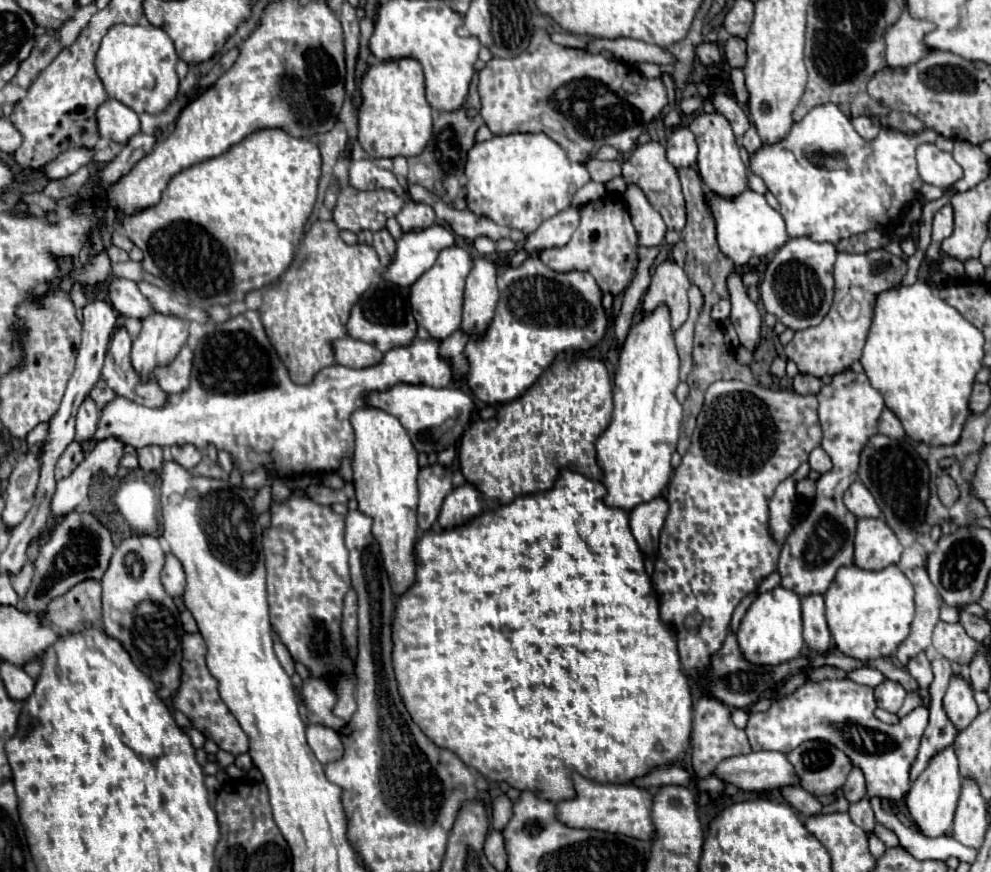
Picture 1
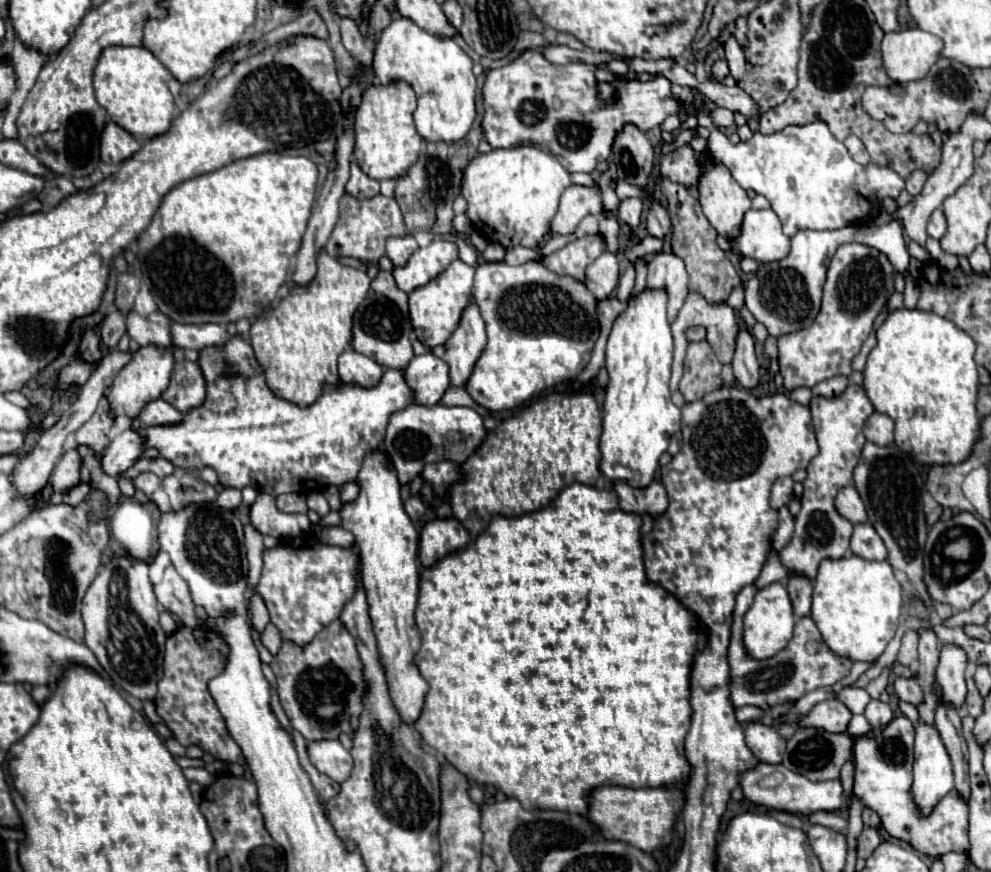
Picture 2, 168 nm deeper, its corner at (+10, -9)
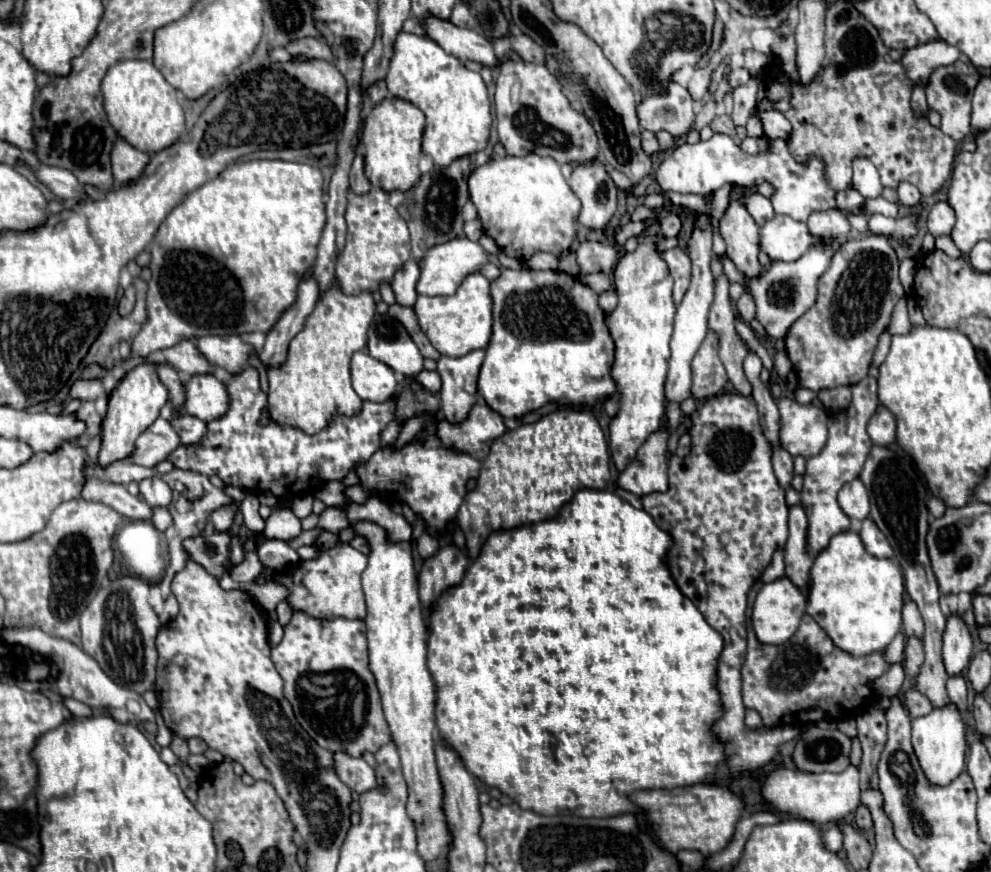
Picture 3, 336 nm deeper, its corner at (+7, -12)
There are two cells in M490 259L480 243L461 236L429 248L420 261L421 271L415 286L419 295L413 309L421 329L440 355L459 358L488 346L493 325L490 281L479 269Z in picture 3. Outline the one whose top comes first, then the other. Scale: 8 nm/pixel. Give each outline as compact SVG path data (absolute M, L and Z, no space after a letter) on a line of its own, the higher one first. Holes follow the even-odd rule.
M464 236L447 240L436 247L429 248L427 254L420 261L421 271L416 283L416 293L425 296L451 296L459 288L462 279L471 272L479 271L491 257L480 246Z
M476 271L465 276L451 296L418 295L413 307L418 323L440 355L459 358L471 350L486 349L493 325L489 284L490 281Z

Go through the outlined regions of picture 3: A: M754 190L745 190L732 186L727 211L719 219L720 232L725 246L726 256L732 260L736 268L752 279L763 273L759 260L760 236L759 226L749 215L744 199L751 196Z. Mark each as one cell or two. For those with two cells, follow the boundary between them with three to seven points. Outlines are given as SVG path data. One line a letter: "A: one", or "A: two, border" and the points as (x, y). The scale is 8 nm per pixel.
A: one

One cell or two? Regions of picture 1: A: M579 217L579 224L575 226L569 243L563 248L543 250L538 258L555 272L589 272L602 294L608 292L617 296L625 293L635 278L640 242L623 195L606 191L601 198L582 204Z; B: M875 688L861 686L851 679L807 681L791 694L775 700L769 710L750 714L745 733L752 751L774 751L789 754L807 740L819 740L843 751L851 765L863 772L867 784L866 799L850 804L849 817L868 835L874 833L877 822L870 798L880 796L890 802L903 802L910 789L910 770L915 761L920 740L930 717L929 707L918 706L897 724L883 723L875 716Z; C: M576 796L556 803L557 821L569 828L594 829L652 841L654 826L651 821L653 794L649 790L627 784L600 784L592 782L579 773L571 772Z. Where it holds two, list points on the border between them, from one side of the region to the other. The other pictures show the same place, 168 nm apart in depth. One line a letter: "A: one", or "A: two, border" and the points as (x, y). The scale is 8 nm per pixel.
A: one
B: one
C: one

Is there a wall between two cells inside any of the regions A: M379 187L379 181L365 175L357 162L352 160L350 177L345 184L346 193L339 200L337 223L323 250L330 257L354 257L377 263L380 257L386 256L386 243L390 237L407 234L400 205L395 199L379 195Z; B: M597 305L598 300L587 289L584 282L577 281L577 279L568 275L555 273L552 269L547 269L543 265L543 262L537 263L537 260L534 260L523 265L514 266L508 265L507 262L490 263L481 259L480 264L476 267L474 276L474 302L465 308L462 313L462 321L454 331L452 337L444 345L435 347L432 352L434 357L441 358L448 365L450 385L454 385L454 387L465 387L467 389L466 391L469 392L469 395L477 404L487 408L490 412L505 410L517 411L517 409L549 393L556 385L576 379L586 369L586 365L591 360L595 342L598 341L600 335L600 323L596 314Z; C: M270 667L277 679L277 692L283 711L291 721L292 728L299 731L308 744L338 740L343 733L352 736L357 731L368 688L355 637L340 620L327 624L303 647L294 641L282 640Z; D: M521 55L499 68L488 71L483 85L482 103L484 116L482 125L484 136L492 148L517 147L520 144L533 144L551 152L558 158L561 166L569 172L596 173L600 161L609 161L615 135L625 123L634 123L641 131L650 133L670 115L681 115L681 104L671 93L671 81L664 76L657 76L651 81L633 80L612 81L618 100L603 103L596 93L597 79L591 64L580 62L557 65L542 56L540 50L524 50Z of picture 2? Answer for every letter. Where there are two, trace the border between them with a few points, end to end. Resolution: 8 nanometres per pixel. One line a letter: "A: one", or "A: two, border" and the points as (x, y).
A: two, border (346, 192), (359, 199), (369, 198), (375, 194), (378, 195)
B: two, border (475, 301), (484, 323), (486, 343), (472, 368), (465, 386)
C: one
D: one

